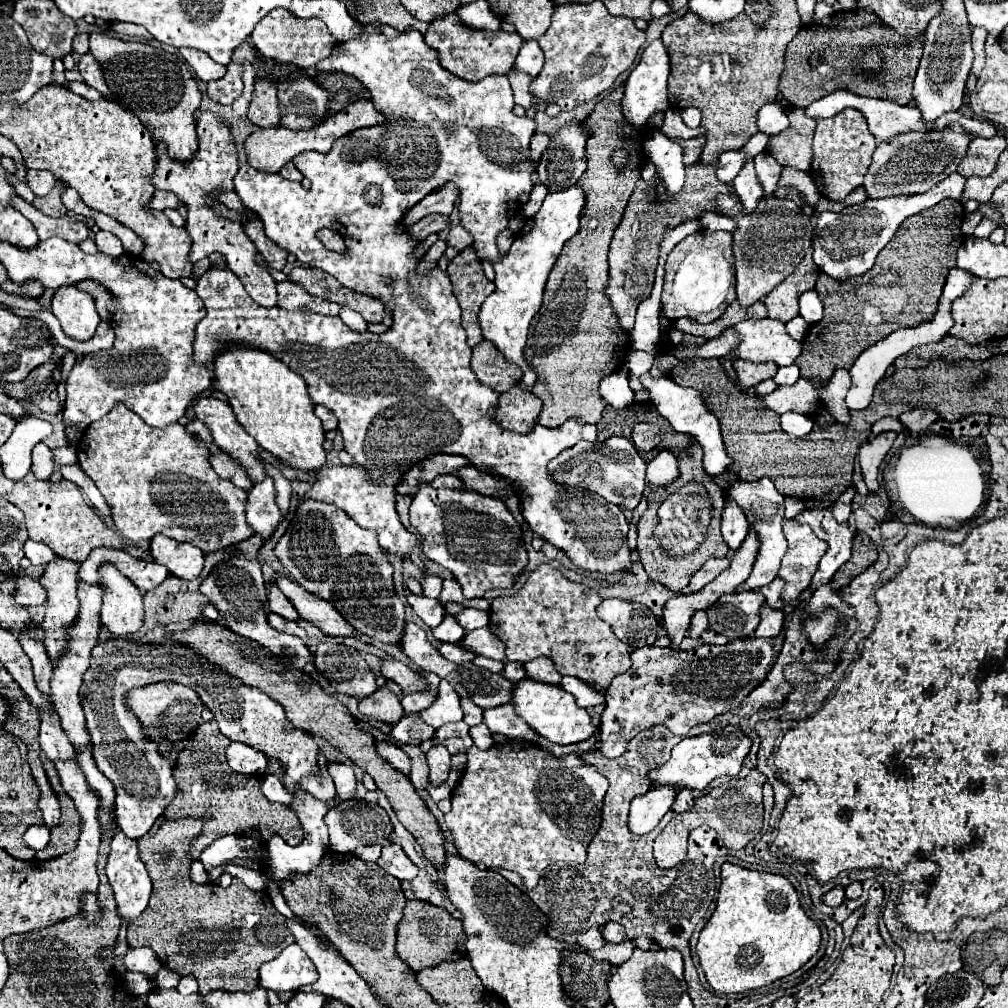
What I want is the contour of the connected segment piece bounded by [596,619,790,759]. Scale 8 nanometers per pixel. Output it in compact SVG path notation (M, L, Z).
M790 619L784 621L782 633L770 639L746 637L746 639L734 639L726 645L700 645L690 651L678 651L670 647L634 649L630 653L632 667L626 673L616 675L606 691L606 709L602 713L600 739L596 749L600 749L606 757L614 759L624 753L626 743L632 737L636 737L642 729L650 729L652 725L666 725L674 735L686 735L694 725L708 723L716 715L736 709L742 703L742 699L766 679L766 673L772 669L776 657L780 655L784 643L784 631L788 629L788 623Z

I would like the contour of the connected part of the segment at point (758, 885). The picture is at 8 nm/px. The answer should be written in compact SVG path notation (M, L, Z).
M724 863L716 909L708 919L708 923L704 925L704 929L700 931L696 951L700 957L700 965L704 969L706 981L714 991L744 993L798 971L820 949L820 939L822 939L820 929L802 911L798 895L786 877Z

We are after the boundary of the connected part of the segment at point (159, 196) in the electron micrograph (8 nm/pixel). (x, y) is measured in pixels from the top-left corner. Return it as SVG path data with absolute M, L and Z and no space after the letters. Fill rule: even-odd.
M154 191L154 197L152 197L152 209L168 209L168 207L174 207L174 209L178 209L178 197L174 195L174 193L170 193L170 191Z

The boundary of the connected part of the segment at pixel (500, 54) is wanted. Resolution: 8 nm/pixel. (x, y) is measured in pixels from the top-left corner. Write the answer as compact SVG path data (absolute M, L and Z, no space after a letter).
M454 13L432 21L428 31L424 33L424 39L432 49L438 51L438 57L440 57L440 63L444 69L448 69L450 73L454 73L462 79L468 79L468 81L480 81L492 73L508 73L524 43L518 33L472 31L472 29L464 27Z

